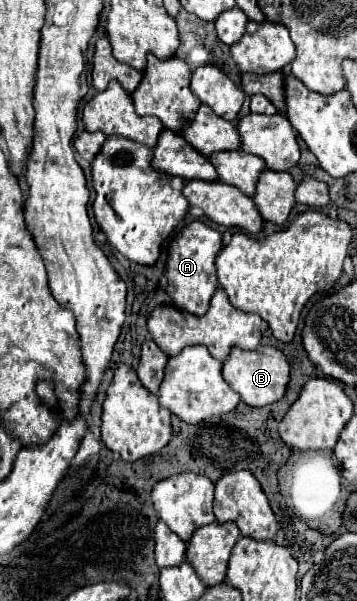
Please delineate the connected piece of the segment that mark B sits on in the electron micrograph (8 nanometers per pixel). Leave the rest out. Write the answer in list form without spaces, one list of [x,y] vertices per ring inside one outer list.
[[[259,346],[257,350],[251,350],[251,352],[233,348],[229,358],[223,362],[223,378],[241,396],[245,404],[267,406],[283,398],[289,382],[289,362],[281,350],[271,346]]]

